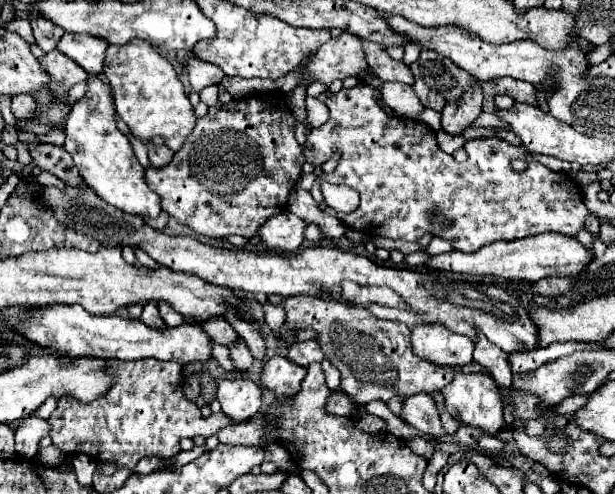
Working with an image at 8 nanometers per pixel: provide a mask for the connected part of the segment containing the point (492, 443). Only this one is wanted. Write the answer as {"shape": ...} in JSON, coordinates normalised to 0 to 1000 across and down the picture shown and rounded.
{"shape":[[[780,883],[777,903],[790,907],[790,911],[816,911],[823,903],[823,895],[816,895],[816,891],[803,887],[803,883]]]}

